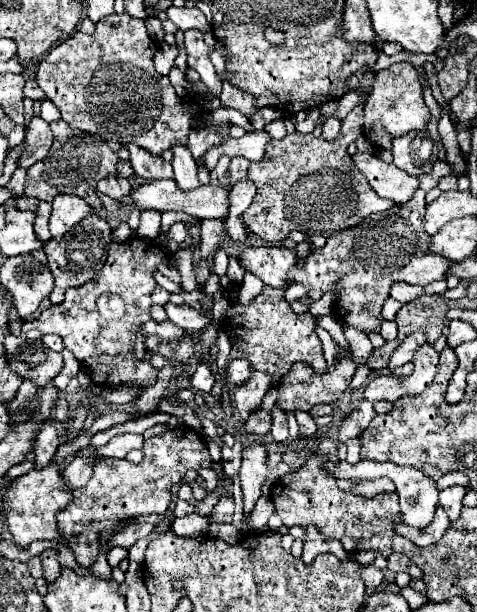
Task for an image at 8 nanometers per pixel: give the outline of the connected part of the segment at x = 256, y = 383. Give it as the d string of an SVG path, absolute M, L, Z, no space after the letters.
M252 370L250 380L244 386L236 386L232 400L236 402L236 410L240 412L242 420L247 420L252 412L260 408L260 402L268 392L268 384L272 384L272 378L268 374Z

